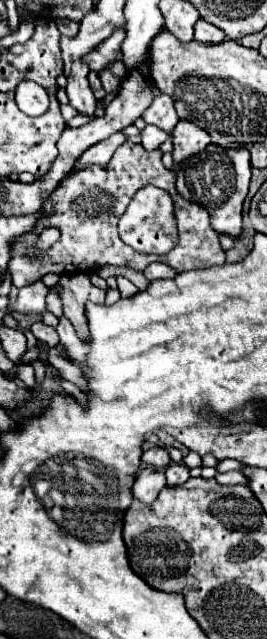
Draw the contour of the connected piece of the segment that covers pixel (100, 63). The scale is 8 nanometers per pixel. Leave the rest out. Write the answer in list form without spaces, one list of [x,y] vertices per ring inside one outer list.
[[[116,29],[106,41],[102,41],[102,45],[98,45],[98,49],[94,49],[94,53],[90,53],[90,57],[86,57],[86,63],[90,65],[90,69],[102,71],[112,61],[122,59],[122,53],[120,53],[122,41],[124,41],[124,29]]]

